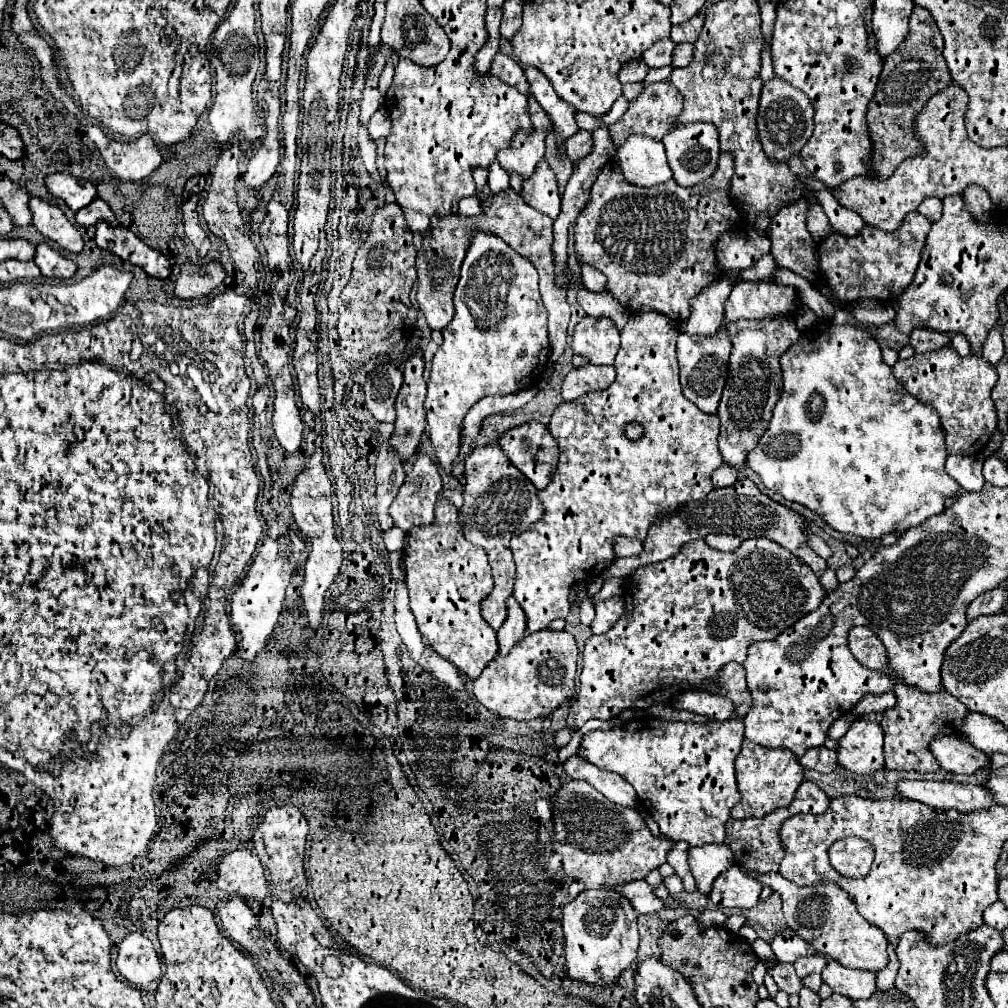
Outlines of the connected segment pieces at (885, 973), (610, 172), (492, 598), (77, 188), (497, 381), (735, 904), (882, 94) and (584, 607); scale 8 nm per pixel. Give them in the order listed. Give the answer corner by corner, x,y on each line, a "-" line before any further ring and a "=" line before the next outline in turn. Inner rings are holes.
888,944
887,953
889,962
884,969
876,973
877,988
880,991
889,990
895,982
899,969
899,961
895,955
895,947
893,944
=
721,153
717,171
705,183
697,187
681,187
675,179
653,187
637,187
623,179
621,169
615,161
609,161
597,175
595,187
591,189
589,203
581,209
581,215
575,219
575,253
577,261
599,269
605,277
605,291
611,293
625,309
641,311
653,309
663,313
673,321
685,321
689,317
689,301
703,287
711,285
723,273
713,263
715,261
715,239
725,233
740,229
743,218
731,205
729,183
733,177
733,157
=
485,445
473,449
473,453
465,459
465,479
467,479
463,487
465,505
459,511
459,525
465,539
475,545
481,545
489,555
495,589
481,603
481,609
485,621
493,629
499,629
507,617
505,599
513,593
515,583
515,563
509,547
511,537
523,533
531,523
541,519
545,507
543,503
539,503
537,489
533,487
533,483
529,483
529,479
525,479
525,475
509,463
501,447
497,445
=
69,173
47,175
45,183
47,183
49,193
63,199
73,211
83,209
97,197
97,189
93,183
89,183
85,179
77,179
=
477,231
467,251
467,257
461,265
457,329
443,331
443,343
439,345
431,361
431,375
427,383
425,409
427,409
431,443
435,447
435,455
441,469
450,474
453,459
459,453
461,419
465,419
465,411
469,411
473,403
477,403
487,395
509,395
535,387
543,377
549,359
549,339
547,339
547,311
545,305
541,303
537,281
539,281
537,269
525,257
513,251
503,239
=
733,865
715,879
709,897
719,909
749,909
757,905
761,891
761,881
753,879
737,865
=
915,5
911,15
911,33
901,43
901,47
885,59
877,91
867,109
867,123
873,143
873,169
879,179
891,177
891,173
903,163
907,157
919,155
923,143
919,143
915,133
915,119
921,113
921,107
937,93
949,87
951,75
947,63
943,59
943,39
937,23
923,7
-
913,123
913,125
911,125
=
589,597
583,599
583,603
579,605
579,609
581,609
581,623
583,623
583,625
591,625
591,621
593,621
593,617
595,617
593,601
591,601

